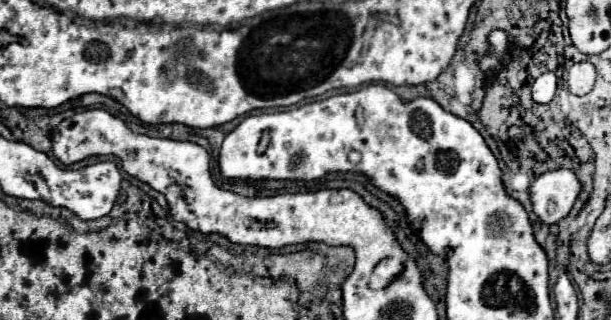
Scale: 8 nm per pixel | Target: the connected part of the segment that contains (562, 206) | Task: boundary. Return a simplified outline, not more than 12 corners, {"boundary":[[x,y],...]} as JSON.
{"boundary":[[570,169],[542,173],[530,187],[534,213],[558,223],[582,185]]}

